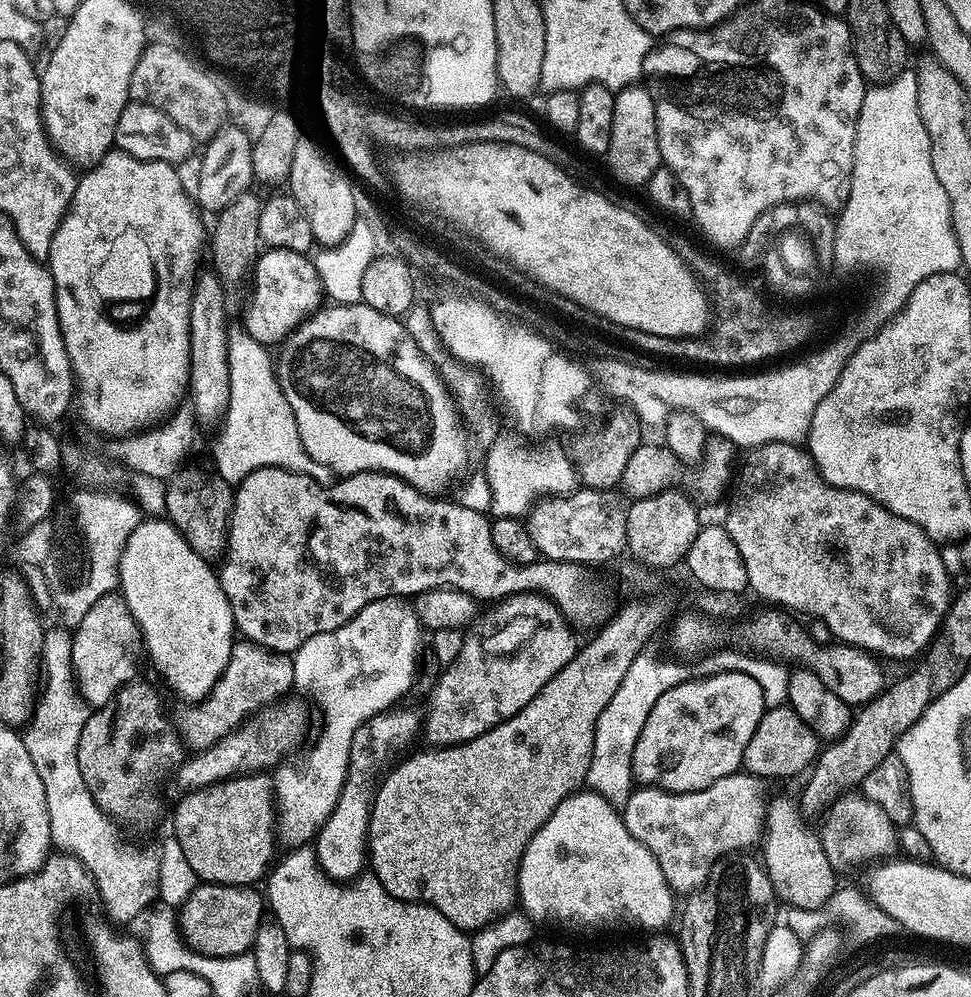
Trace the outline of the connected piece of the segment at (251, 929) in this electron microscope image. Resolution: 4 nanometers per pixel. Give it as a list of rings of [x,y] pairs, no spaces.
[[[200,882],[196,885],[188,900],[178,908],[178,922],[190,940],[192,935],[195,949],[206,956],[240,956],[249,951],[266,920],[265,897],[256,891],[255,887],[239,884]]]

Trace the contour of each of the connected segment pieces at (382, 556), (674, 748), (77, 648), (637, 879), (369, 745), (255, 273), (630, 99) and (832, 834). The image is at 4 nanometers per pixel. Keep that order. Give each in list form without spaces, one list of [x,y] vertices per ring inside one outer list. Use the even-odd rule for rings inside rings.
[[[288,468],[254,470],[235,485],[232,493],[232,516],[228,520],[226,547],[222,553],[224,565],[218,568],[220,586],[225,591],[230,608],[233,610],[235,631],[247,643],[256,644],[270,652],[295,654],[302,646],[302,642],[314,638],[314,634],[326,634],[330,630],[338,630],[338,626],[350,622],[350,618],[357,616],[362,609],[370,606],[370,602],[375,600],[415,598],[421,592],[439,588],[467,592],[477,602],[483,602],[483,600],[500,602],[510,596],[519,596],[522,589],[516,585],[516,578],[525,575],[525,565],[510,562],[502,558],[502,554],[498,554],[498,549],[494,546],[489,517],[478,510],[470,510],[455,499],[452,499],[453,501],[435,499],[438,499],[435,495],[420,492],[412,484],[407,484],[405,480],[399,480],[388,472],[359,472],[353,476],[337,479],[327,488],[314,482],[306,474],[291,472]]]
[[[716,670],[713,673],[713,676],[704,676],[701,680],[695,680],[695,678],[684,680],[678,686],[666,690],[666,694],[662,694],[662,698],[654,702],[654,710],[650,710],[650,718],[646,718],[646,726],[642,726],[642,734],[638,734],[638,742],[634,746],[632,775],[641,785],[664,788],[668,792],[697,792],[722,778],[737,775],[741,771],[746,745],[750,742],[750,738],[754,738],[754,730],[758,730],[758,722],[766,711],[762,686],[758,686],[758,682],[754,682],[754,678],[750,678],[750,674],[745,672]]]
[[[119,595],[103,596],[86,612],[80,624],[75,625],[72,637],[72,671],[74,684],[78,689],[78,696],[84,704],[93,709],[100,708],[110,702],[119,688],[125,684],[133,683],[137,679],[136,667],[142,658],[141,632],[135,624],[127,604]]]
[[[577,790],[558,802],[550,818],[530,838],[520,859],[516,890],[519,907],[533,925],[549,924],[564,932],[608,932],[623,924],[628,928],[664,928],[672,920],[672,911],[678,908],[654,854],[626,830],[617,805],[591,790]]]
[[[404,706],[387,708],[374,718],[362,722],[362,726],[354,730],[354,742],[350,742],[348,773],[344,779],[342,794],[338,794],[338,802],[330,818],[326,818],[314,837],[316,862],[324,875],[333,882],[351,882],[365,871],[366,861],[370,856],[368,823],[372,817],[376,789],[397,757],[407,753],[413,747],[411,744],[415,742],[416,735],[421,735],[421,713],[419,716],[412,708],[400,707]]]
[[[281,248],[261,251],[250,273],[251,282],[252,301],[244,312],[242,323],[250,338],[254,338],[259,344],[277,345],[301,320],[307,319],[321,307],[320,280],[313,261],[305,253]]]
[[[629,86],[616,92],[614,102],[614,126],[610,130],[610,146],[606,153],[608,168],[620,184],[647,185],[656,170],[661,168],[658,146],[658,122],[656,99],[647,87]]]
[[[848,790],[836,796],[827,805],[823,816],[824,821],[818,824],[820,841],[825,846],[840,844],[840,856],[844,860],[872,860],[871,862],[874,862],[897,851],[897,825],[893,824],[886,810],[882,810],[882,806],[870,802],[870,798],[866,798],[859,791]]]

